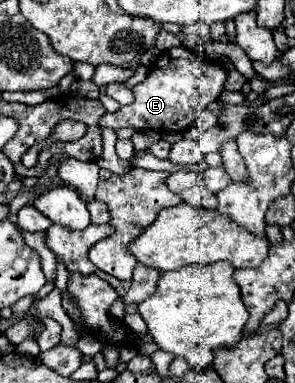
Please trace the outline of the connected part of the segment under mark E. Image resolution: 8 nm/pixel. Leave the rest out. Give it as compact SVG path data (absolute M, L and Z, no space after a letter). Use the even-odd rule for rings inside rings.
M177 46L163 52L163 60L155 64L155 68L147 74L147 78L133 86L135 100L129 106L121 106L115 114L105 114L101 118L101 128L125 128L135 126L139 130L159 130L159 132L183 132L187 130L199 116L203 108L219 98L223 92L223 82L227 78L227 70L217 62L201 58L197 52L189 48Z

